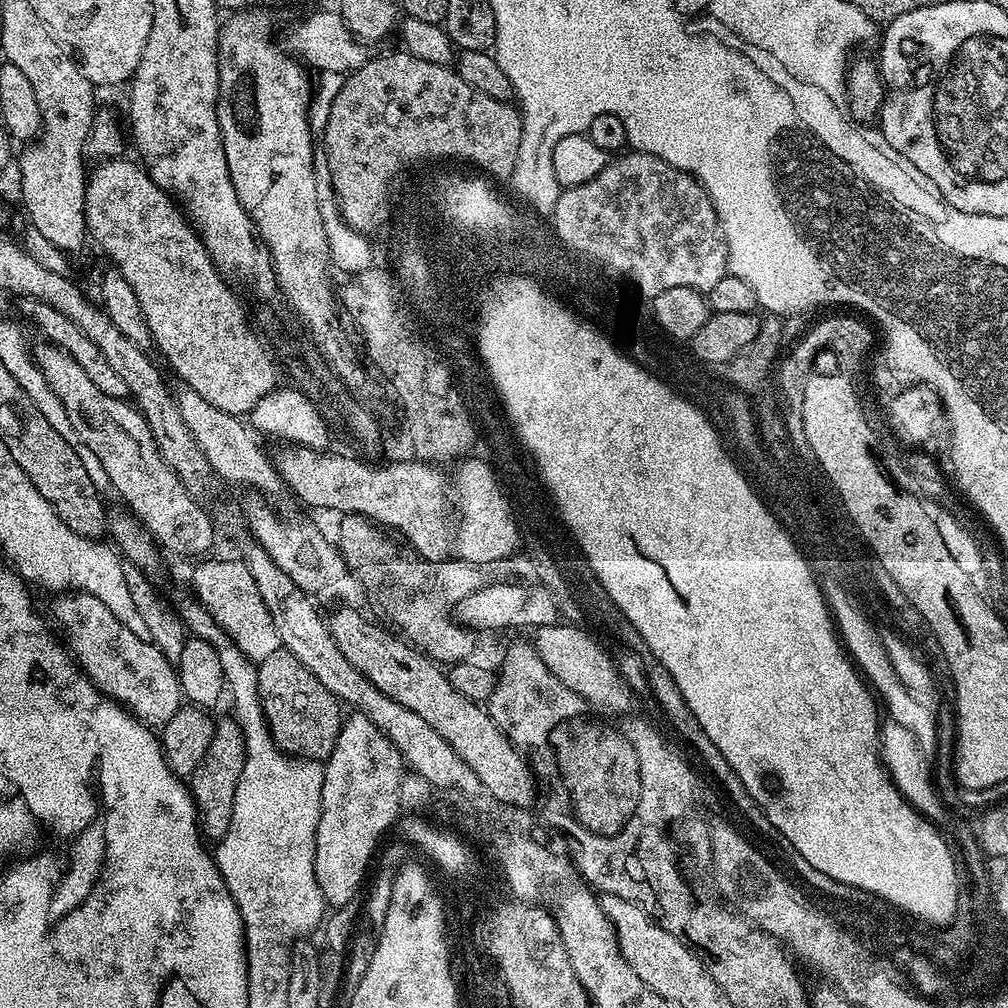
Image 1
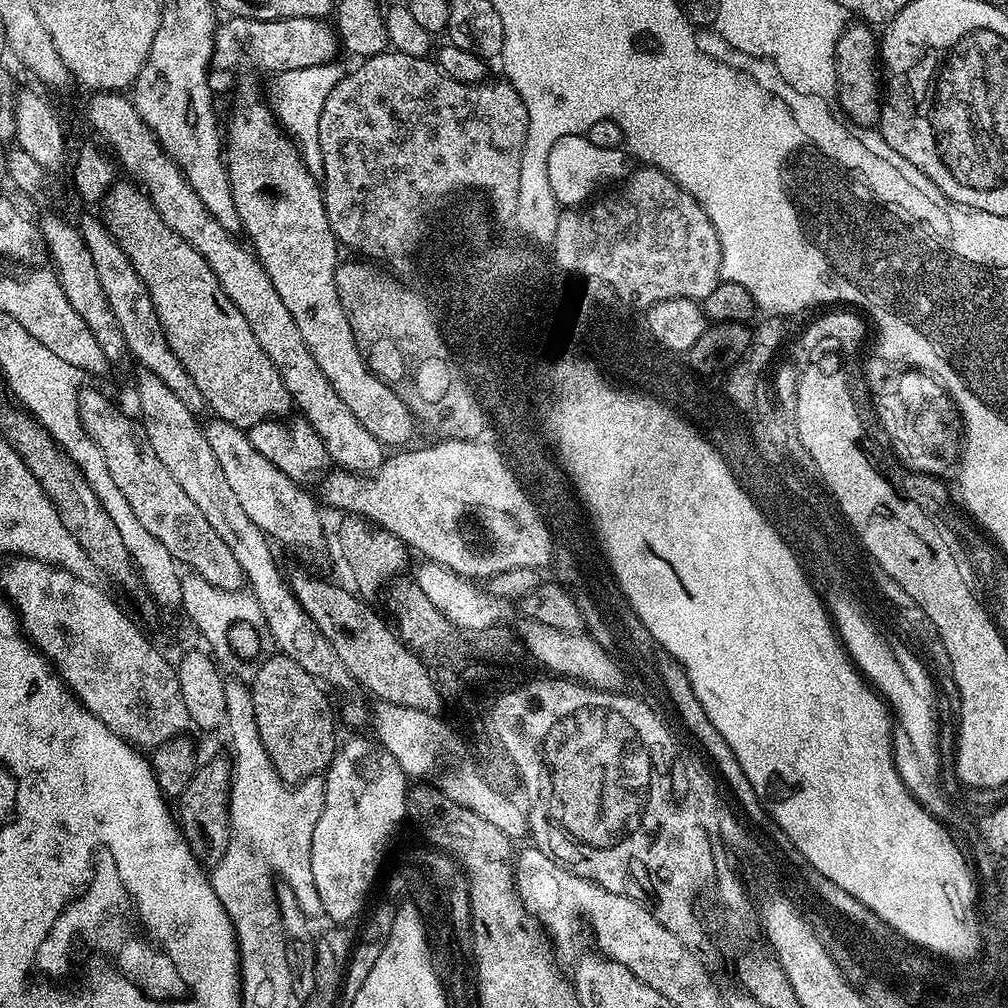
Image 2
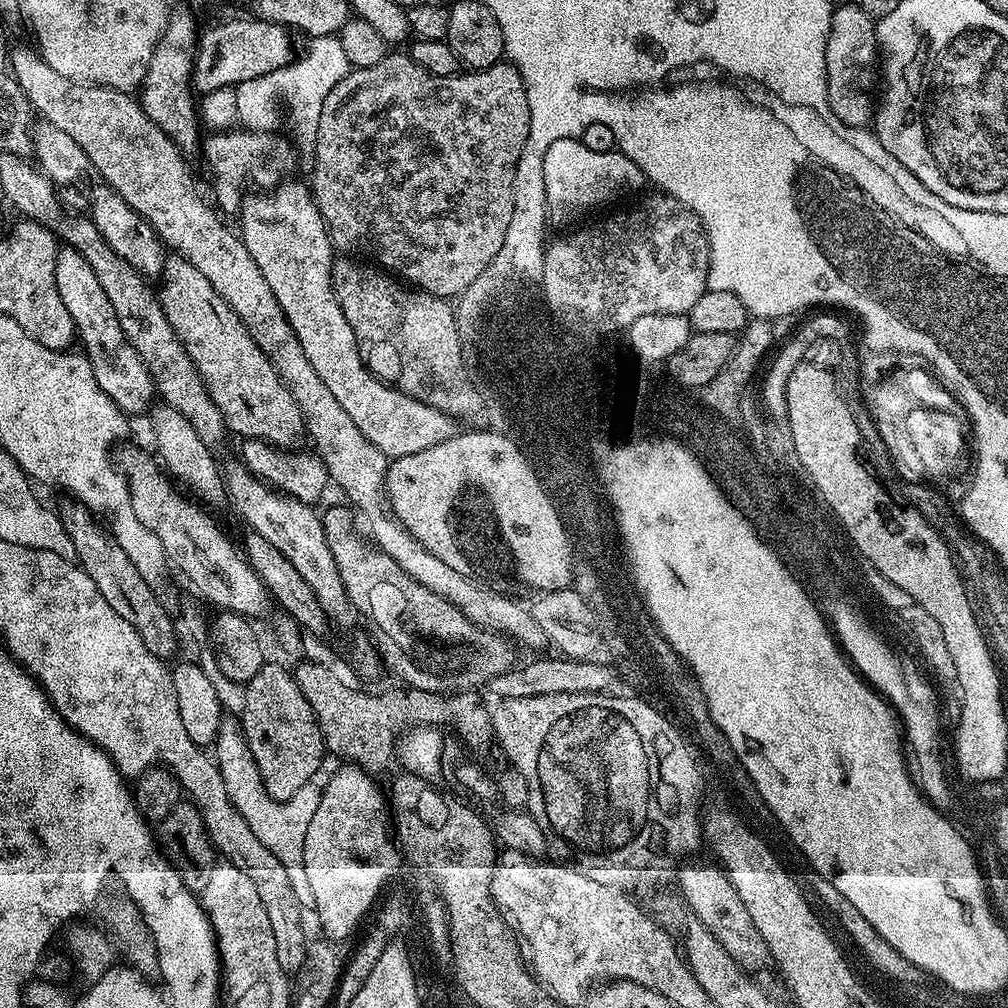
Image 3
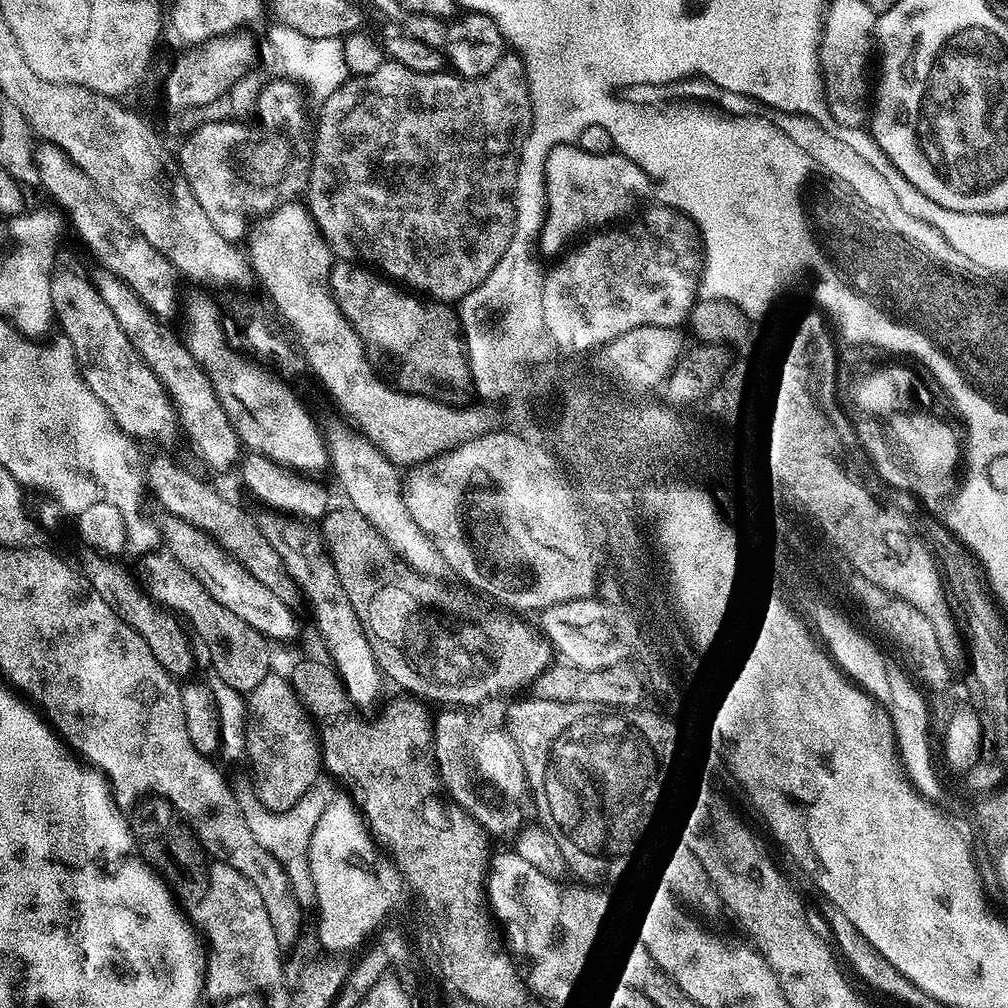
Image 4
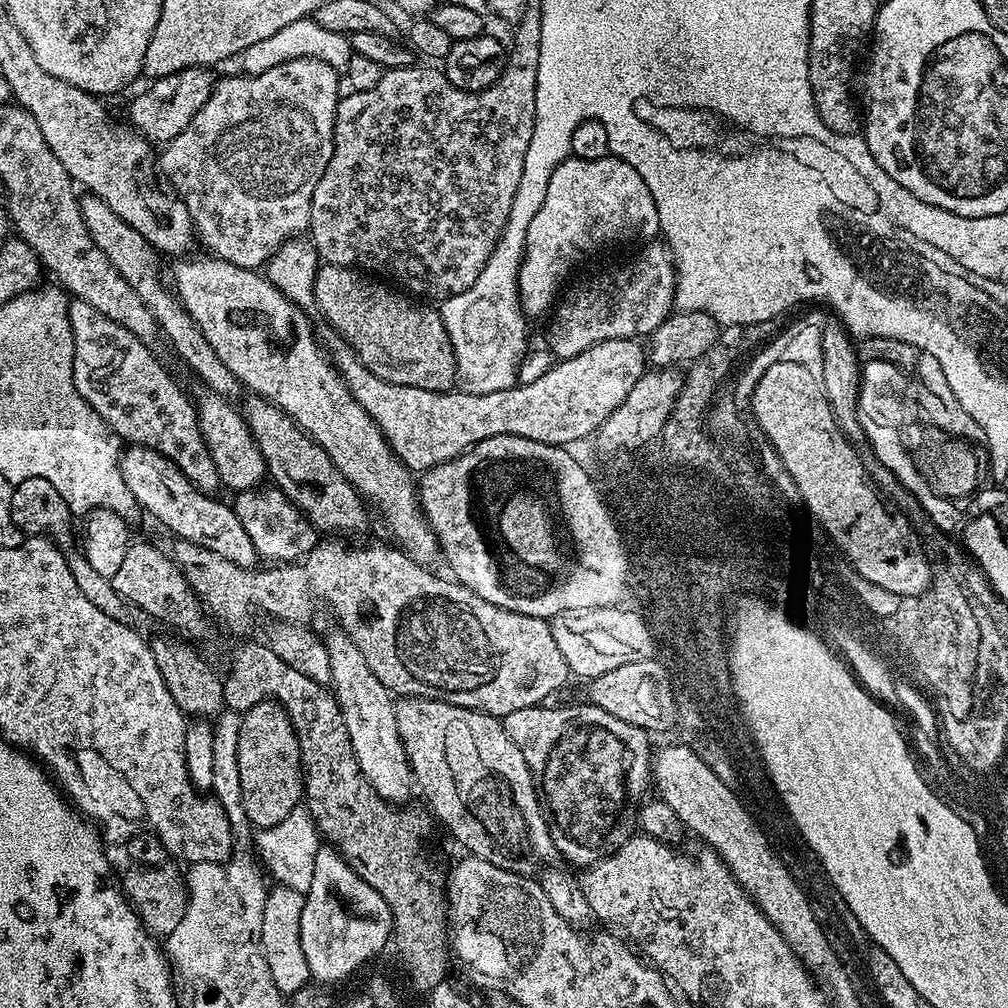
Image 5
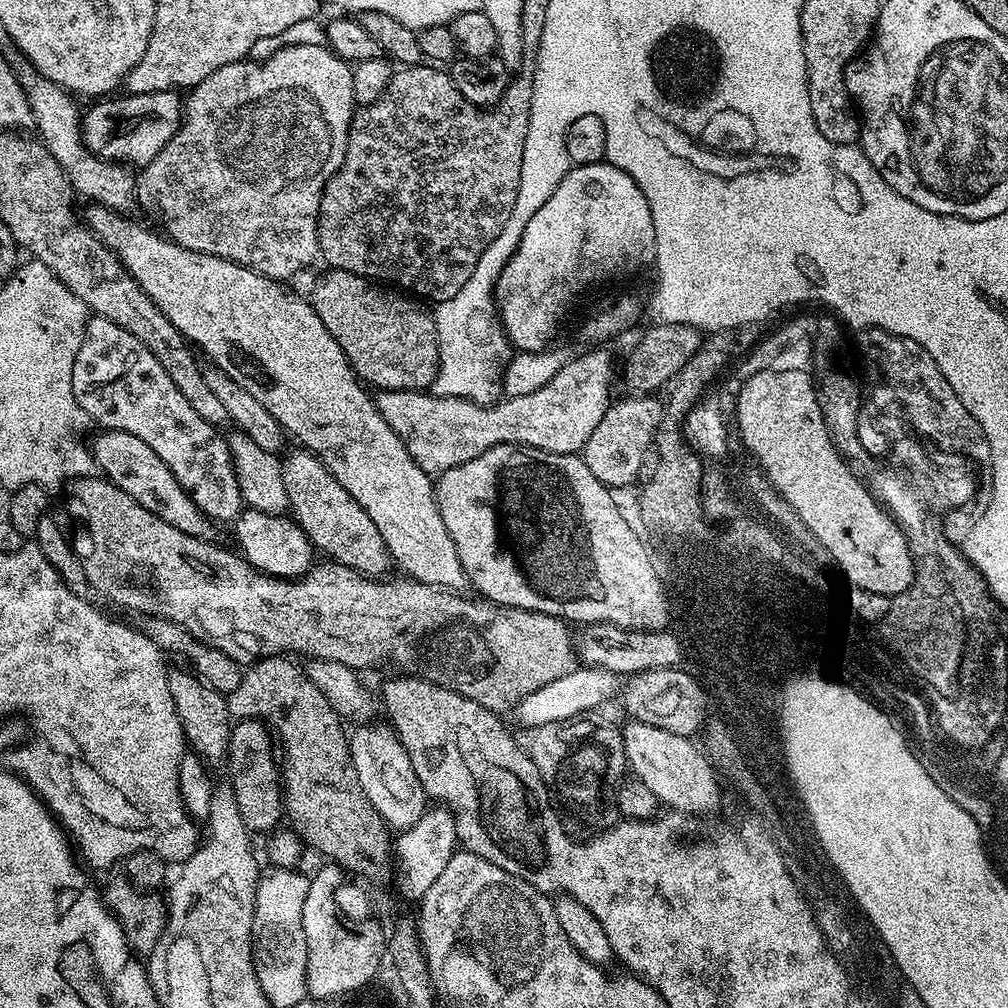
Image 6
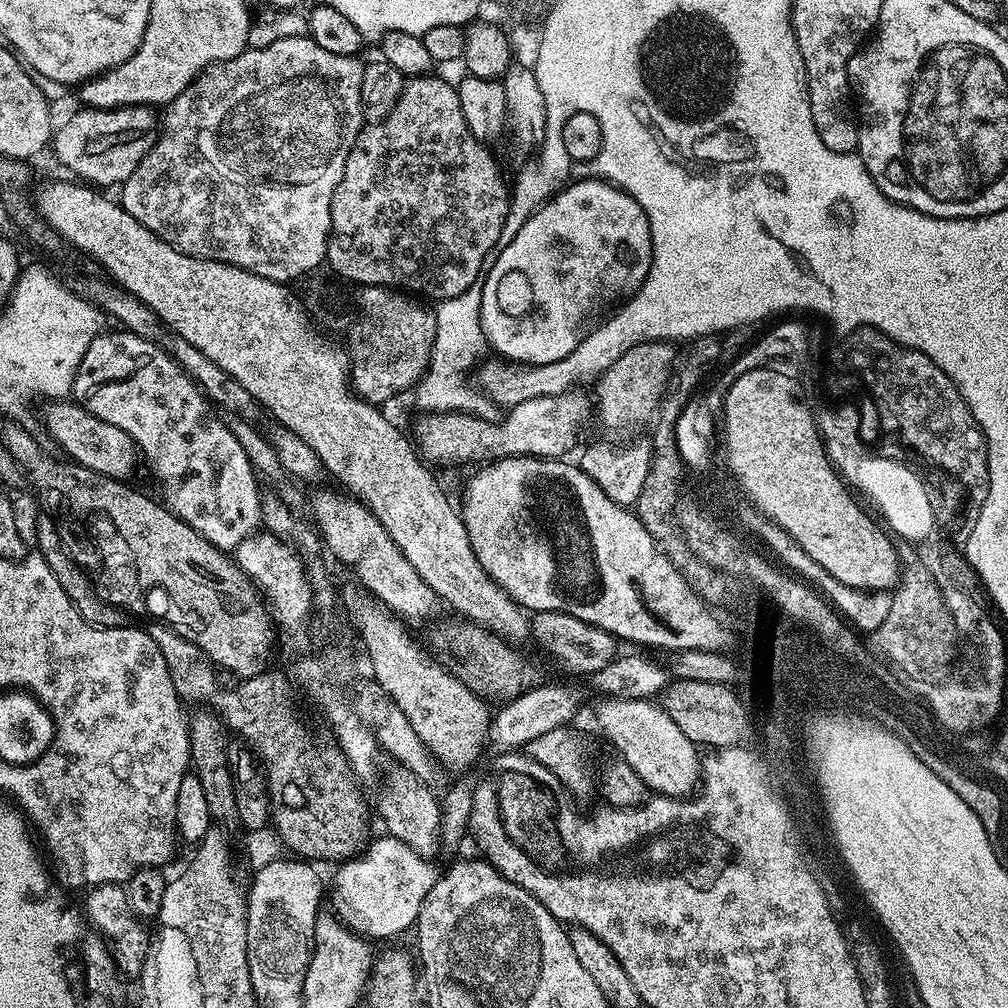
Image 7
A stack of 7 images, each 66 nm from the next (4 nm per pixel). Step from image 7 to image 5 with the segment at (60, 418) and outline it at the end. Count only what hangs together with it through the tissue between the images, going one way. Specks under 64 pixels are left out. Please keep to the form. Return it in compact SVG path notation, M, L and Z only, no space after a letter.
M128 444L120 453L120 469L137 505L143 511L145 508L162 527L169 528L173 537L194 542L206 550L214 550L218 558L226 558L226 562L234 562L234 566L257 567L254 542L250 542L250 534L246 534L242 522L238 522L235 507L231 503L223 504L215 500L215 495L196 489L186 474L182 474L182 470L170 462L170 458L141 444Z

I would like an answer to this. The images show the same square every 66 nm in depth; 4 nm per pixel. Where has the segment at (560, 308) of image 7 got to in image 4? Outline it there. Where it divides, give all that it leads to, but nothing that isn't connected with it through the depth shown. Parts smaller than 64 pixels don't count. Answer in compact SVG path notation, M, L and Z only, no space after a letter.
M563 144L550 150L544 175L548 207L544 224L540 227L538 248L552 257L565 251L567 240L575 241L593 230L623 221L620 219L630 215L639 200L651 197L654 192L650 177L637 164L630 162L630 158L615 151L586 154L586 150L577 148L575 144Z

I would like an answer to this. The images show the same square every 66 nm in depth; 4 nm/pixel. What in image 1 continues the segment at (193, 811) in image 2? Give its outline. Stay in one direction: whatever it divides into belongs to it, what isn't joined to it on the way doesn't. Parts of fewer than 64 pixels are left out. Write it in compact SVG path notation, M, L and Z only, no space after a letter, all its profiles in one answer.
M235 718L217 719L206 756L202 758L190 777L190 791L192 800L196 803L196 814L200 830L209 841L212 839L212 842L219 842L226 834L227 827L230 826L234 792L238 787L238 778L242 775L246 760L246 742L239 722Z

